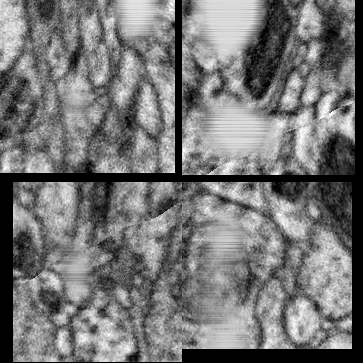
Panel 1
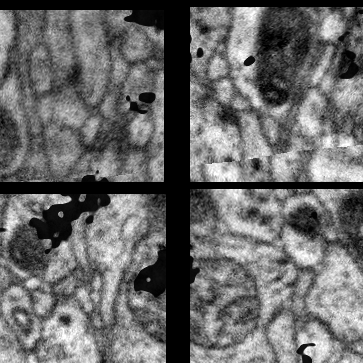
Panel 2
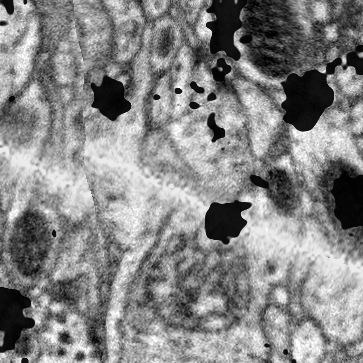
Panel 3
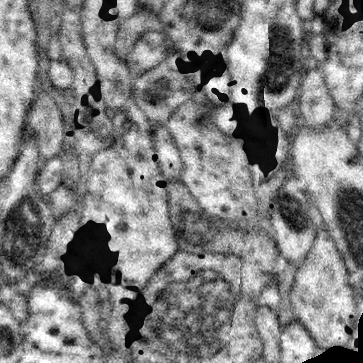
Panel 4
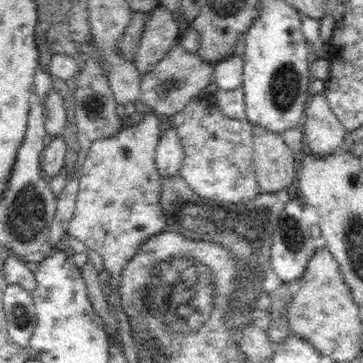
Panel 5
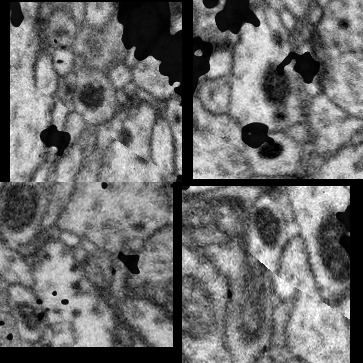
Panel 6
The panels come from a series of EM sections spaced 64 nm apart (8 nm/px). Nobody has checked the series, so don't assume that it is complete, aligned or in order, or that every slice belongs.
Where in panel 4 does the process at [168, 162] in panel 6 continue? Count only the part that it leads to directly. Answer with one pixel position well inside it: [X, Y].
[168, 156]

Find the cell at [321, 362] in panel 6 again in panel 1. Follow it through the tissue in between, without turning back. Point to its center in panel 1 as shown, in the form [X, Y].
[328, 275]

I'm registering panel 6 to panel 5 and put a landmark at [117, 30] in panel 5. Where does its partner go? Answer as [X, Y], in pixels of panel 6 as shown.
[109, 18]

